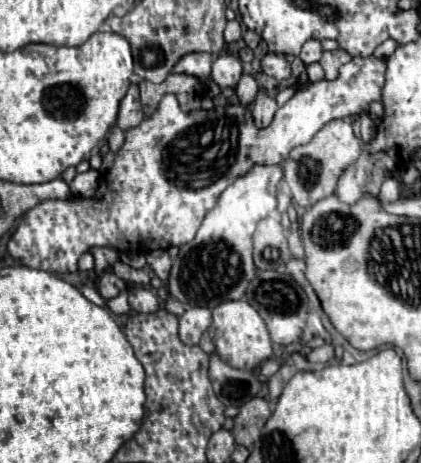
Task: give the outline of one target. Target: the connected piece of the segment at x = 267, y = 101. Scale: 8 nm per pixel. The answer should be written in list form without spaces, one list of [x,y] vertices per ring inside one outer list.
[[[260,89],[258,97],[256,97],[256,101],[254,101],[254,107],[252,107],[252,115],[254,115],[256,125],[258,125],[258,127],[266,127],[266,125],[272,121],[276,109],[278,109],[276,101],[274,101],[264,89]]]

